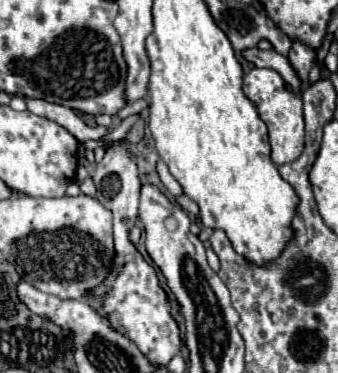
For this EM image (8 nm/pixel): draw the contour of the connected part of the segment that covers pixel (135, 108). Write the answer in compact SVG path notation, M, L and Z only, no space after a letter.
M140 99L134 103L126 105L117 114L117 117L124 119L133 114L139 114L142 110L148 107L148 103L145 99Z

